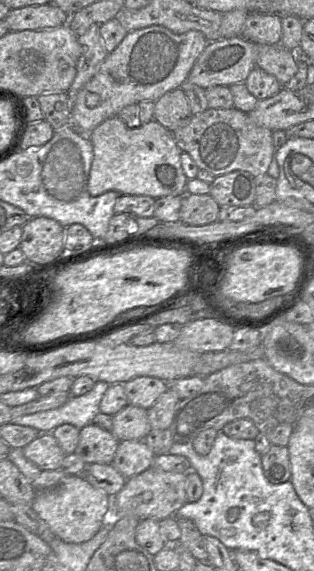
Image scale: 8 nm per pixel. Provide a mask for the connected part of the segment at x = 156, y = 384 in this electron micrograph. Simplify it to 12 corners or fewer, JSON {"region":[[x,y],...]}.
{"region":[[141,376],[124,384],[130,405],[149,409],[169,387]]}

